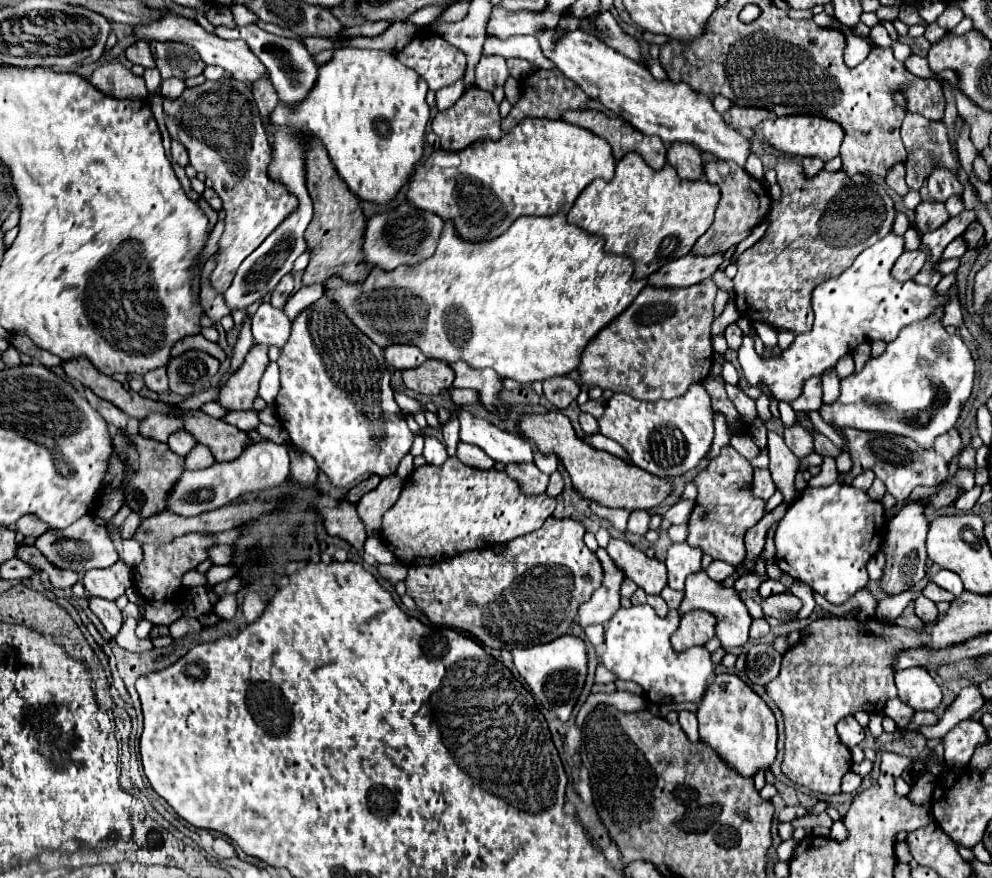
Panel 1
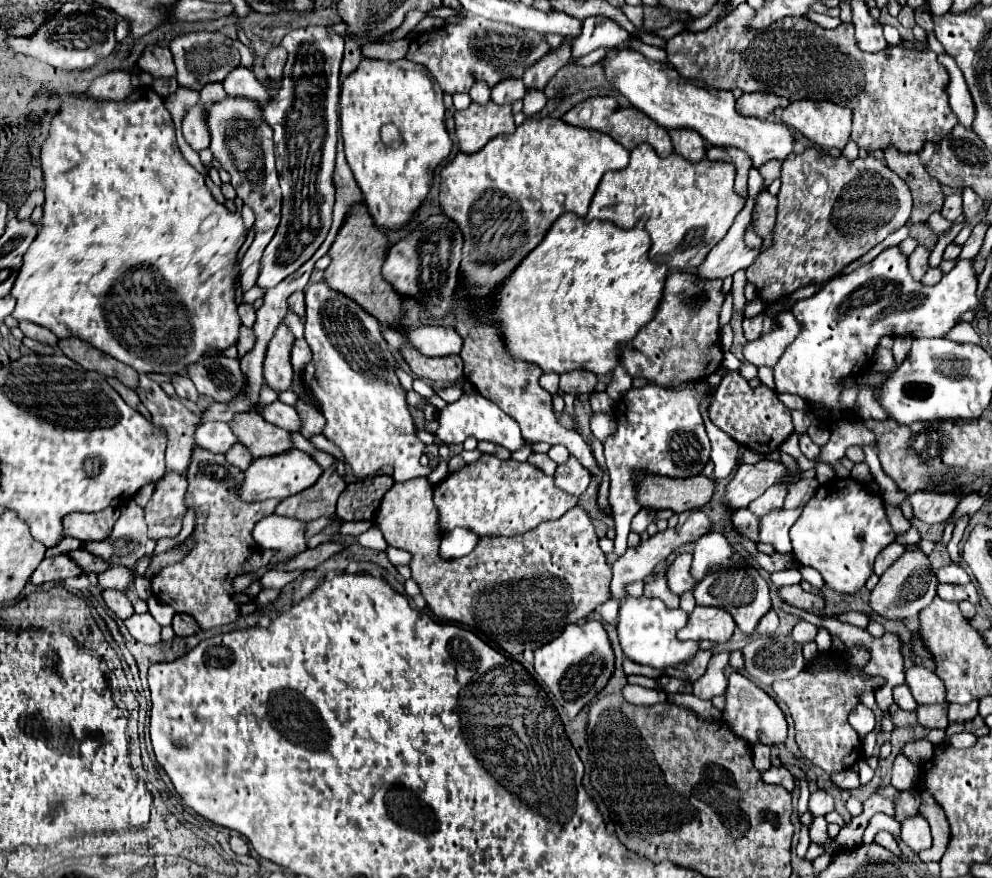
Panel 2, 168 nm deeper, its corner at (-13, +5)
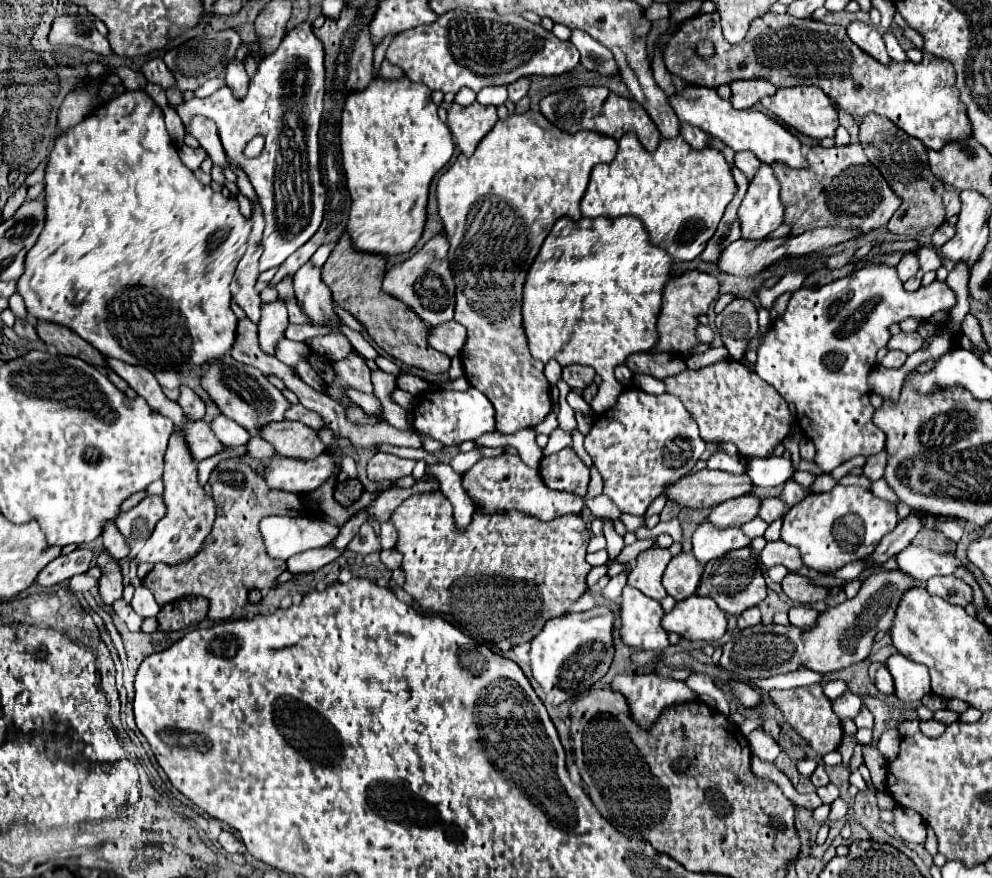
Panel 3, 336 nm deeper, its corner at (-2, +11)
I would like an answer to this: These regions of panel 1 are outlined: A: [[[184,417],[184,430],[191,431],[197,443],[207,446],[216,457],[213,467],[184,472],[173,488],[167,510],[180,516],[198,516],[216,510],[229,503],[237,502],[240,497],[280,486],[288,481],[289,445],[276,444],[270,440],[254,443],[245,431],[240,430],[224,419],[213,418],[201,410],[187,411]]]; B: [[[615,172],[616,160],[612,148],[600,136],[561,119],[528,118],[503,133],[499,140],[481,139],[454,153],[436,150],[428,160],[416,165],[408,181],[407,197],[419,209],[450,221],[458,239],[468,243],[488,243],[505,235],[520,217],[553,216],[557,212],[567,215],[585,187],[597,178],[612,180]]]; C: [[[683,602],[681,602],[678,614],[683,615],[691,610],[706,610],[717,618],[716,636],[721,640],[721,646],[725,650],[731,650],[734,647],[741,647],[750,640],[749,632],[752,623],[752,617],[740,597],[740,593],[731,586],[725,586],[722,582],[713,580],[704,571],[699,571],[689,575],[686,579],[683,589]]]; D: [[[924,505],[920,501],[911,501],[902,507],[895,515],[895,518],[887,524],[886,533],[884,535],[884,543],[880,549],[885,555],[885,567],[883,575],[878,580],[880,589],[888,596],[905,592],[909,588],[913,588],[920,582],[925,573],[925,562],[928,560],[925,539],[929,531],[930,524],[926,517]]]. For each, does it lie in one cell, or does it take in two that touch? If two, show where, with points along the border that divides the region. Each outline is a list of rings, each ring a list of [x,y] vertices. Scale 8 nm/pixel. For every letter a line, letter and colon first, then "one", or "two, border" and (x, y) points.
A: two, border (253, 444), (250, 444), (236, 458), (230, 461), (216, 462)
B: one
C: one
D: one

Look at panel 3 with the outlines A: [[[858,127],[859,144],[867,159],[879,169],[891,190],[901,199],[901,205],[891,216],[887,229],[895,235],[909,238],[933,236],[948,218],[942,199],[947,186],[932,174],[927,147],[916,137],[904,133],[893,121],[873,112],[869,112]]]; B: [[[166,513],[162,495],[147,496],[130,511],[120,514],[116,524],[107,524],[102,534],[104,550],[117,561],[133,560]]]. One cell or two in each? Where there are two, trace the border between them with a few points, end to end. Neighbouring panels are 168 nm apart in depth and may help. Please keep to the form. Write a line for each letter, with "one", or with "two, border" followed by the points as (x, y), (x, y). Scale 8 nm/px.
A: one
B: two, border (116, 524), (116, 528), (124, 536), (126, 545), (129, 548), (128, 557)

